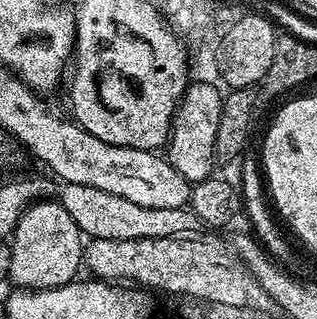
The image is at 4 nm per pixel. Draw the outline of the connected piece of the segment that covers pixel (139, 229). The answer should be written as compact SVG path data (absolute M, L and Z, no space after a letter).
M61 182L58 185L56 201L67 210L68 215L81 230L86 239L99 240L159 240L160 238L179 238L198 233L199 223L192 210L185 206L179 208L142 208L123 196L114 196L87 184Z

